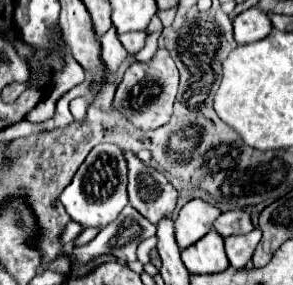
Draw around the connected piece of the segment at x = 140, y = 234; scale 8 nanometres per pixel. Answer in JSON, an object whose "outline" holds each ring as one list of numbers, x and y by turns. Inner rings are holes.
{"outline":[[133,206,123,208,117,220,107,224,89,244,71,250,71,260,89,262,95,256,111,254,123,262,135,260,135,248,139,242,155,234,155,226,141,216]]}

